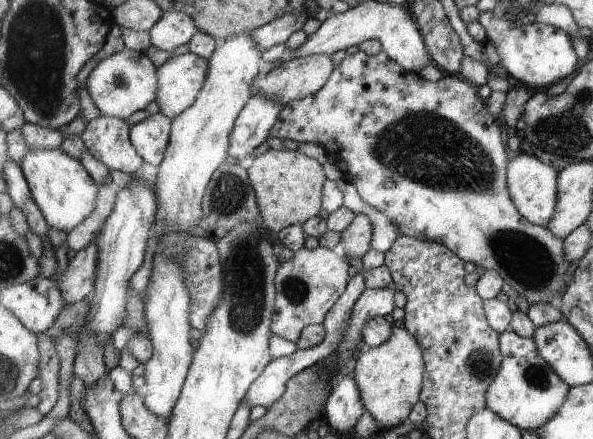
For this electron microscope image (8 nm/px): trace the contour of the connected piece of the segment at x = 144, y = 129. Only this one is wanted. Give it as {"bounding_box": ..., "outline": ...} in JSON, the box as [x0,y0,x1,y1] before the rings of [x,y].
{"bounding_box":[132,112,173,166],"outline":[[[159,112],[149,115],[132,126],[132,142],[146,162],[154,166],[159,166],[164,162],[171,141],[172,123],[173,119]]]}

